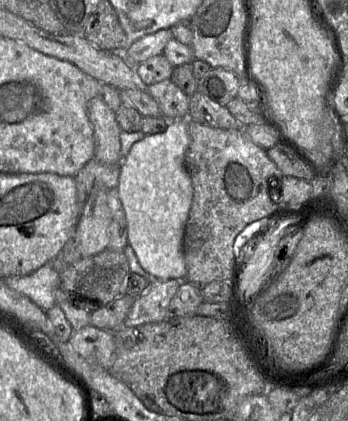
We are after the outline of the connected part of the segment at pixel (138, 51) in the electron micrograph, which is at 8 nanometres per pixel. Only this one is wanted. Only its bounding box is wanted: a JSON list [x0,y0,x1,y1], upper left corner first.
[124,29,173,65]

